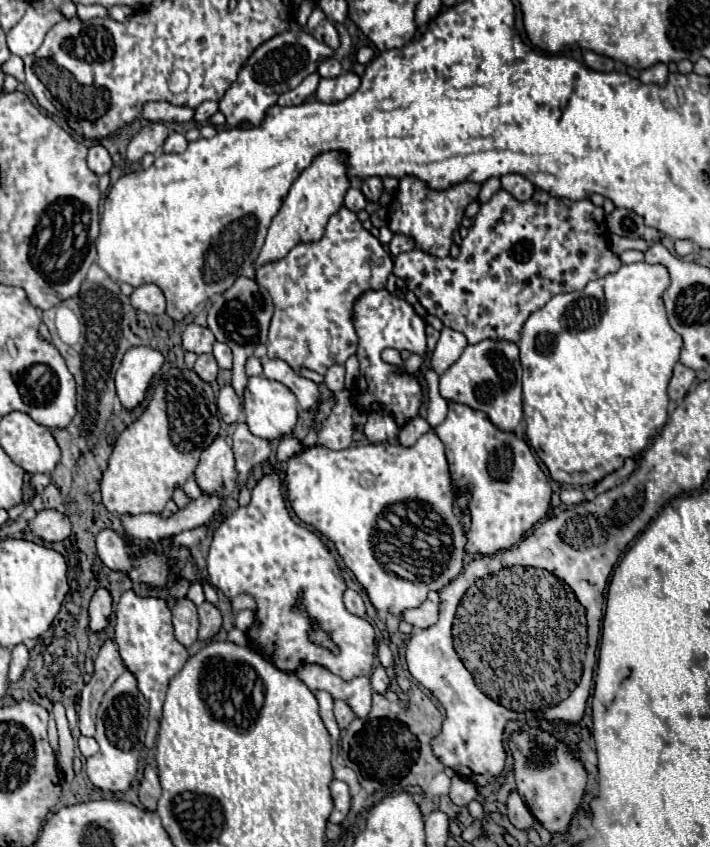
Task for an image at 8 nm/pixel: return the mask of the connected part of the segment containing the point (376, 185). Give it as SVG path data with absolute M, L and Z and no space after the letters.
M370 177L370 179L362 181L360 191L364 193L364 197L368 197L368 201L378 203L378 199L382 195L382 179L380 177Z

